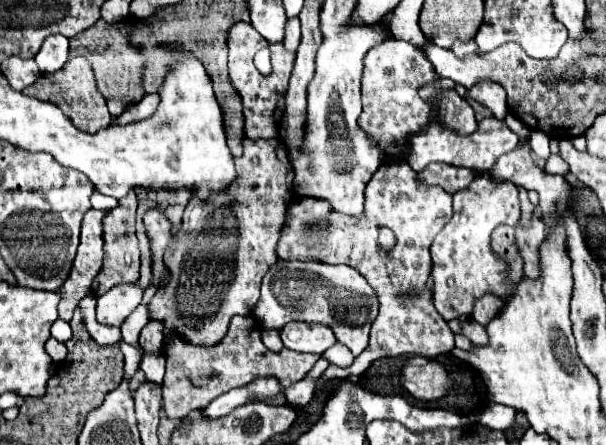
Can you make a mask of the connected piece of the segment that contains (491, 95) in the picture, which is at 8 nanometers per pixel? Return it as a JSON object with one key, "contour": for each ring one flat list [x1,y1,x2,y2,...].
{"contour":[[479,81,479,85,473,85,469,89,469,95,477,103,481,103,483,107,491,109,495,117,499,117,501,121,505,121,509,109,507,109,505,89,499,83,495,83,495,81]]}

